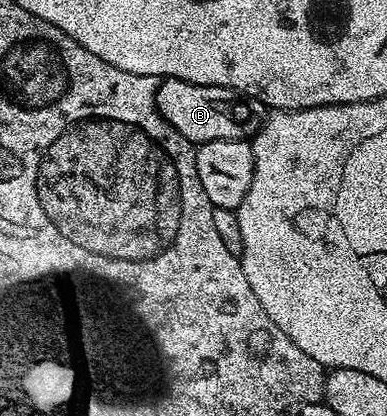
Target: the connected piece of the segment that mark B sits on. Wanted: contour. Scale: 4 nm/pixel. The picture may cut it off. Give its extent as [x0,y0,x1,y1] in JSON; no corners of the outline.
[156,78,264,145]

